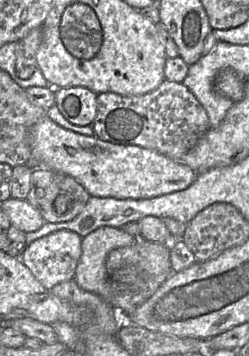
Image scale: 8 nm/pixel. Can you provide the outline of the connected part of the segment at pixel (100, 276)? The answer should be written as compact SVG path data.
M112 226L100 227L83 237L82 254L74 277L77 285L110 304L111 285L106 270L107 256L116 248L131 245L135 239L122 228Z

